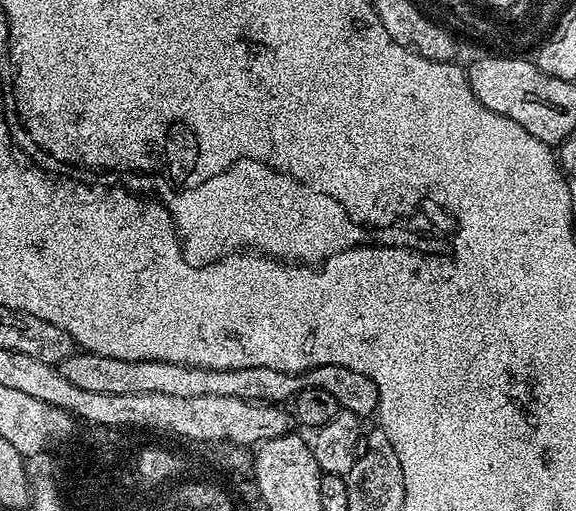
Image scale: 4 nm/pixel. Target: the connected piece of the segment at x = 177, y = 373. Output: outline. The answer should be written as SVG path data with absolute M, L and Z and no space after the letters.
M76 351L66 357L57 367L69 383L81 387L81 391L102 391L108 395L129 395L130 393L160 393L161 395L233 395L246 401L287 403L303 388L321 388L329 391L340 409L348 409L361 419L374 418L379 412L377 383L361 371L349 367L322 365L308 369L306 373L282 373L273 367L249 367L237 371L213 371L212 369L190 369L187 365L165 363L164 361L126 361L105 355Z

